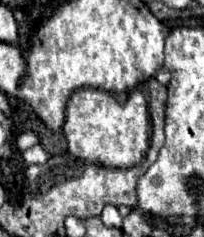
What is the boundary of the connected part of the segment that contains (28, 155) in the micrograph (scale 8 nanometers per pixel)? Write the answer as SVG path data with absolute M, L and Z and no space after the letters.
M40 144L32 146L29 150L25 150L21 156L23 156L23 160L25 160L27 166L43 164L43 162L49 160L49 152L47 152Z

